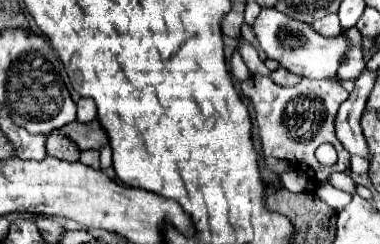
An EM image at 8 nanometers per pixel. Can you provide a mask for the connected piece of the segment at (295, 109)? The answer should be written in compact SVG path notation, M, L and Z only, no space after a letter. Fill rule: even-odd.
M251 75L241 83L241 95L253 103L261 151L265 157L275 157L283 161L291 161L301 171L305 171L313 181L327 181L327 177L335 171L345 171L349 167L349 153L335 137L335 115L339 105L349 97L349 93L331 79L303 79L295 87L281 87L273 83L269 77ZM321 143L331 143L337 149L339 161L331 167L321 165L315 157L315 149Z

